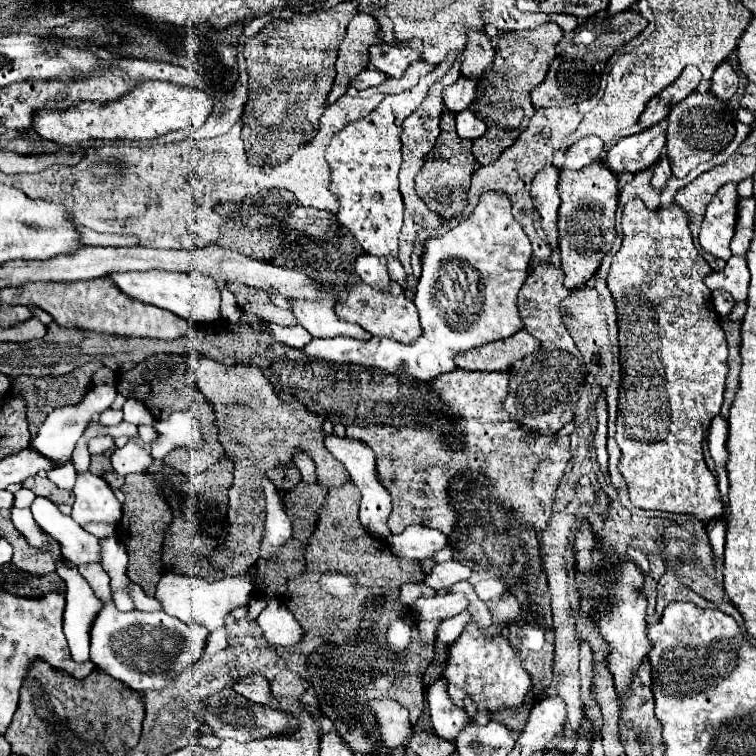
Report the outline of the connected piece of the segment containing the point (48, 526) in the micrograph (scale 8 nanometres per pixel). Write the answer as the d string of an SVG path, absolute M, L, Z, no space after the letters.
M35 498L31 504L31 514L35 522L53 536L67 560L77 562L101 562L99 538L87 534L71 516L59 512L59 508L43 498Z

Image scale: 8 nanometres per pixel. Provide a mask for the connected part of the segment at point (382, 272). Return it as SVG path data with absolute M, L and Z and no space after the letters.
M361 254L355 260L355 272L357 276L373 286L389 286L391 278L387 274L387 266L385 266L385 258L375 258L375 256L365 256Z

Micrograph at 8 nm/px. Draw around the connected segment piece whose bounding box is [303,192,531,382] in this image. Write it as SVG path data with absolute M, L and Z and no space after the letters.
M483 192L475 212L461 220L457 228L449 230L441 238L429 238L425 242L423 254L423 274L415 292L415 306L419 308L419 318L423 326L423 334L409 342L399 344L389 338L373 336L367 342L353 338L313 338L309 346L305 346L305 354L323 358L329 362L353 362L361 366L375 366L395 372L407 372L415 380L429 382L439 374L453 372L457 366L453 364L453 356L461 350L469 350L481 344L489 344L493 340L503 340L513 332L521 330L521 318L517 316L517 292L521 290L531 256L531 242L519 222L511 214L511 204L503 192Z

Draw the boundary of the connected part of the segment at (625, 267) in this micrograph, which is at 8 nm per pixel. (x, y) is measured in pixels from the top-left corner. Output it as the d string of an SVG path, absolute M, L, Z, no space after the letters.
M629 200L623 208L623 246L621 250L613 256L613 264L607 274L607 288L613 294L615 310L617 310L617 328L619 328L619 358L621 358L621 374L623 374L623 394L619 400L619 414L617 414L617 432L615 432L615 442L621 448L621 460L619 460L619 472L625 478L627 490L629 490L629 500L633 506L643 508L643 510L661 510L661 512L675 512L675 514L689 514L699 518L703 524L709 524L713 520L719 520L725 516L725 504L717 488L717 478L713 472L707 468L703 452L699 448L699 440L705 438L705 430L711 424L713 416L717 416L717 408L723 404L723 390L725 390L725 376L727 376L727 342L725 334L721 330L719 314L713 308L711 302L711 292L705 288L703 278L709 274L709 264L701 256L701 252L695 248L691 240L691 230L685 212L677 208L675 204L671 206L661 206L659 210L651 212L641 200Z

